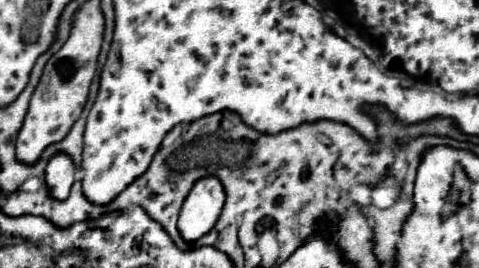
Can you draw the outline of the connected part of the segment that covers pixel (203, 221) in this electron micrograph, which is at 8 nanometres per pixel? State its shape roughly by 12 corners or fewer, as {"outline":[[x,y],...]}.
{"outline":[[217,176],[193,184],[177,228],[195,242],[215,226],[225,192]]}

